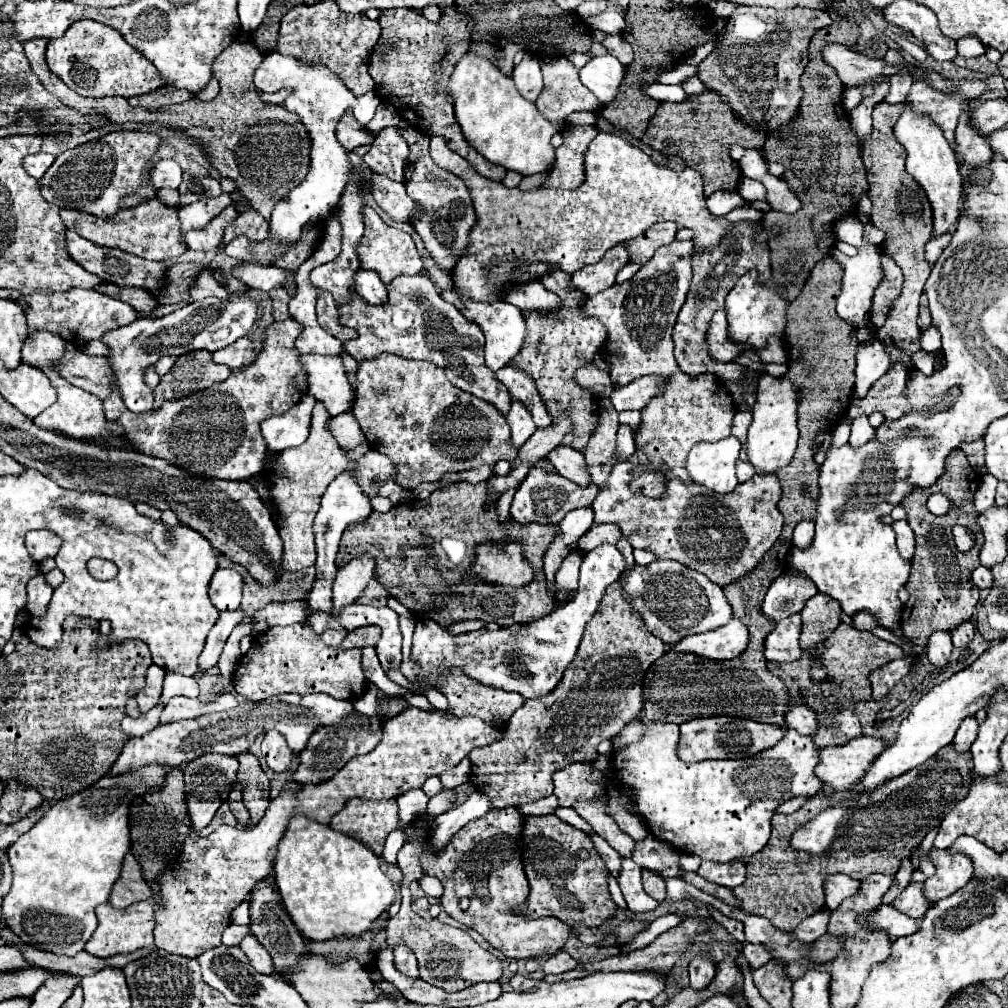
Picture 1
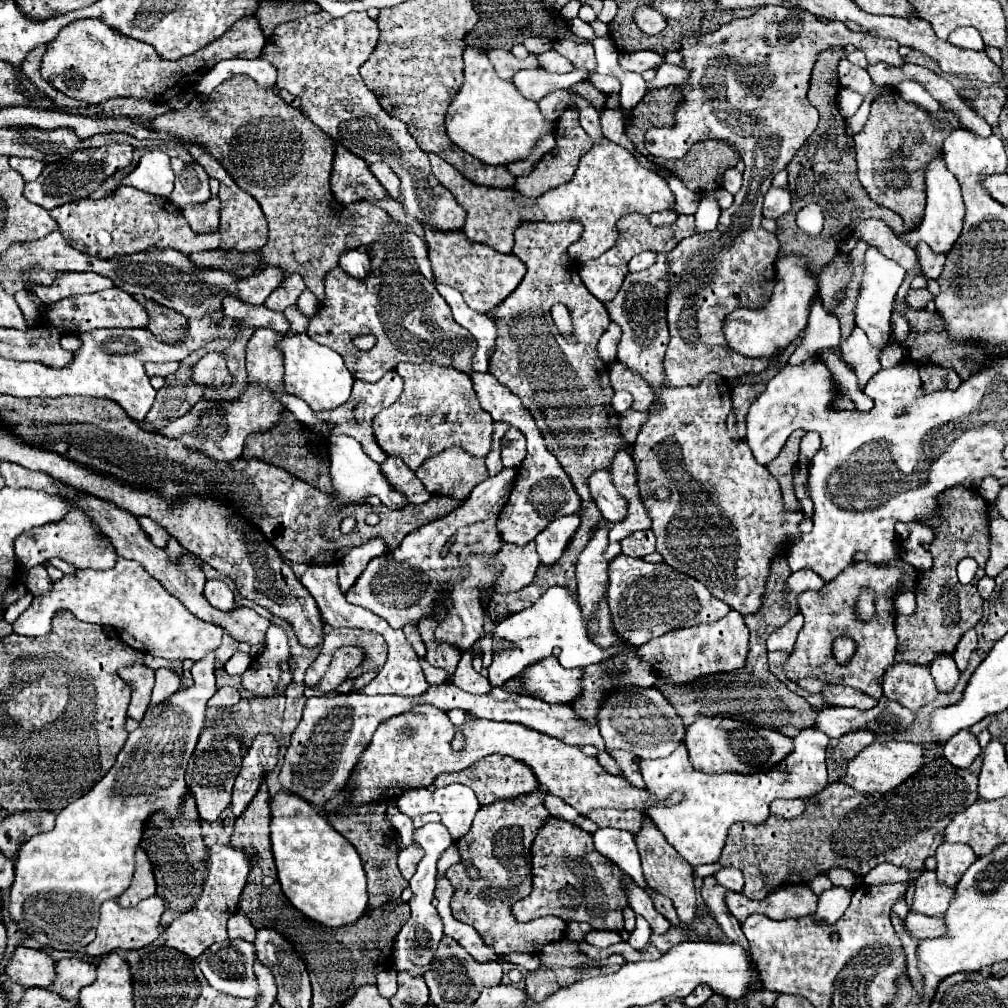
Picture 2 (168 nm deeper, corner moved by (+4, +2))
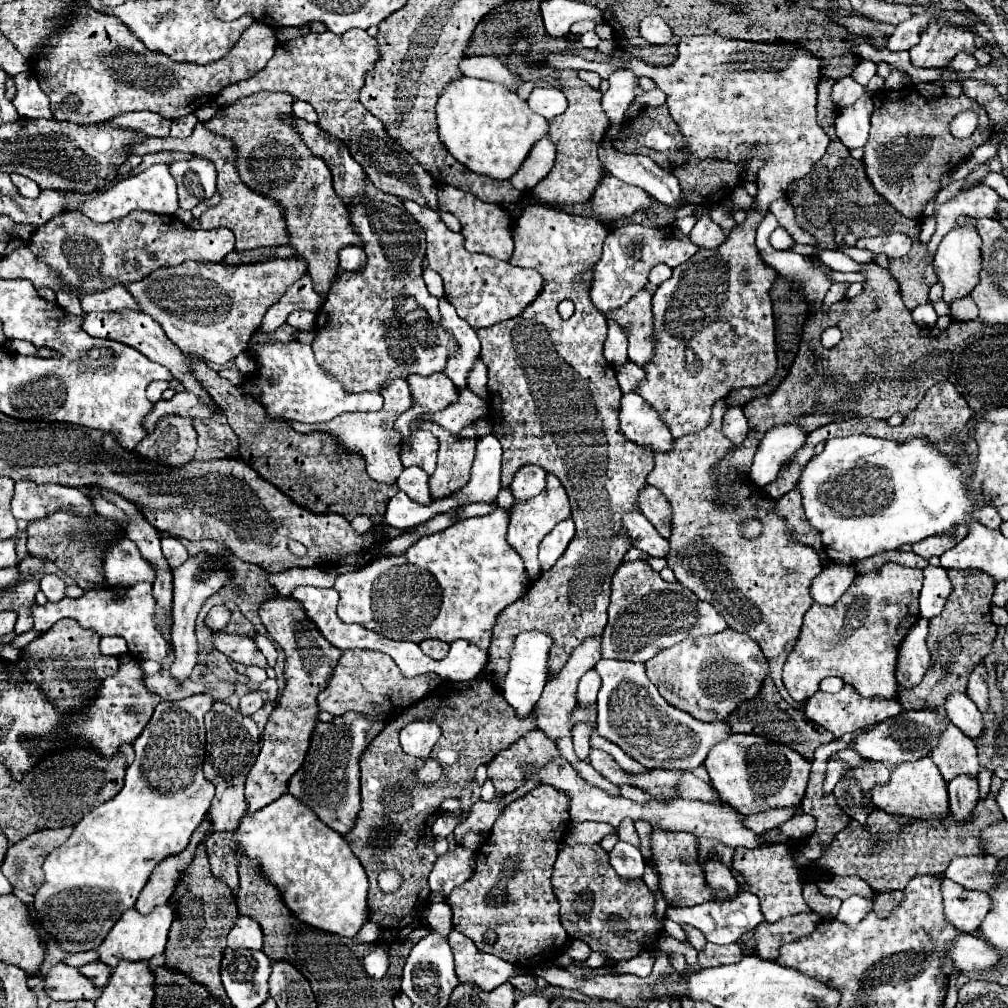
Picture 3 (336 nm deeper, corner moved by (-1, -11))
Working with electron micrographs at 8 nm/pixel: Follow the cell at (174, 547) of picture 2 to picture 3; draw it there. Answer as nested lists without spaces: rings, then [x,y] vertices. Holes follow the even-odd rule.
[[[200,553],[196,557],[190,557],[186,563],[182,563],[180,567],[172,569],[172,577],[174,577],[174,599],[172,599],[172,615],[174,615],[174,625],[172,625],[172,651],[176,655],[174,663],[170,665],[170,675],[176,681],[186,681],[192,673],[192,667],[198,663],[198,643],[196,643],[196,635],[194,635],[194,621],[196,615],[202,607],[202,603],[206,601],[206,597],[210,597],[212,593],[216,593],[220,587],[224,587],[230,579],[228,571],[226,571],[226,563],[218,561],[218,559],[210,559],[206,553]]]

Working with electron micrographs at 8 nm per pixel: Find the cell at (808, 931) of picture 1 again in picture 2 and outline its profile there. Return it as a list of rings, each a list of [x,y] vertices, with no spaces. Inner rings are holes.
[[[833,886],[827,892],[823,892],[819,896],[819,906],[815,912],[817,920],[827,922],[827,924],[837,922],[845,914],[845,910],[851,902],[851,896],[853,896],[853,890],[845,888],[845,886]]]

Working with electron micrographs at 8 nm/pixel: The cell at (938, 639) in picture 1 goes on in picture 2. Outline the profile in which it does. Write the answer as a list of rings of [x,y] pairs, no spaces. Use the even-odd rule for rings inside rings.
[[[937,656],[933,660],[933,664],[929,666],[929,670],[931,670],[931,676],[933,676],[939,692],[945,692],[945,694],[953,692],[953,688],[957,686],[957,680],[959,680],[959,670],[951,656]]]

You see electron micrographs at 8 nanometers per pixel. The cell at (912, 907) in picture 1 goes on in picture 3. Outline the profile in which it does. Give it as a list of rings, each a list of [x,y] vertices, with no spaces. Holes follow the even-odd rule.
[[[940,877],[942,885],[942,897],[944,897],[944,917],[950,921],[958,931],[974,933],[980,925],[980,921],[990,911],[990,897],[988,893],[968,891],[966,887]]]

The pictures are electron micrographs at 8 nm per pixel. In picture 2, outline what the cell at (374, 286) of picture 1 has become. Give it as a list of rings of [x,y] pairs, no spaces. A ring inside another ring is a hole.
[[[363,248],[357,250],[345,250],[339,256],[339,266],[349,272],[353,278],[365,278],[371,264],[369,264],[369,254]]]

